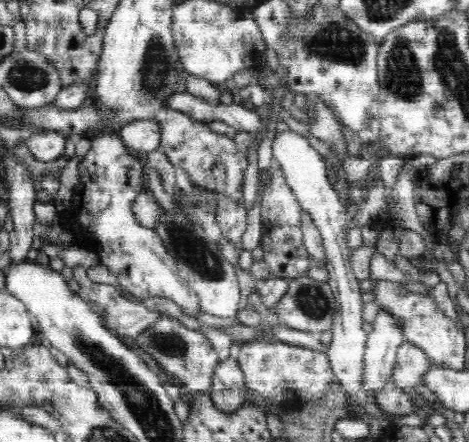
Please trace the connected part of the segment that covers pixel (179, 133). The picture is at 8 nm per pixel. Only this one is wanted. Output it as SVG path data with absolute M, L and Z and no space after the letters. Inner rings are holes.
M161 109L153 115L153 119L161 128L160 149L172 165L178 164L185 170L196 187L242 202L242 176L248 165L247 153L238 149L234 139L213 132L207 123L194 120L190 115L178 110Z

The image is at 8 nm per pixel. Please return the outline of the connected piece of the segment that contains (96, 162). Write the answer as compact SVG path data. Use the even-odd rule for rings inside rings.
M98 133L91 137L91 148L78 166L80 182L74 186L70 207L60 214L64 231L74 234L74 246L84 246L92 250L104 268L119 283L119 289L134 300L144 300L152 296L161 296L173 300L186 316L194 317L201 311L199 298L191 287L181 278L178 266L164 247L161 237L152 228L141 226L132 213L132 204L136 196L147 190L144 167L133 152L122 142L118 133Z

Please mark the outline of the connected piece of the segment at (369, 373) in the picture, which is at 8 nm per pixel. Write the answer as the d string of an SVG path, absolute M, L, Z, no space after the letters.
M381 308L372 326L372 331L367 334L361 383L370 396L376 396L393 374L398 348L406 338L399 320Z

